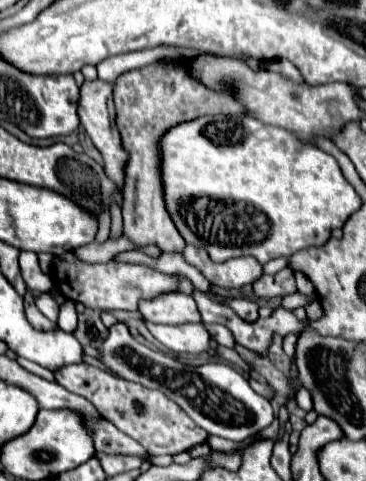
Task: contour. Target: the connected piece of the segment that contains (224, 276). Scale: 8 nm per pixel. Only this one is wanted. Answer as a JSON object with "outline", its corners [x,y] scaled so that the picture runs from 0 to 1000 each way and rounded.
{"outline":[[[505,511],[500,536],[593,599],[658,599],[719,570],[713,549],[697,536],[637,536],[626,545],[587,549],[571,541],[566,524],[538,511]]]}

